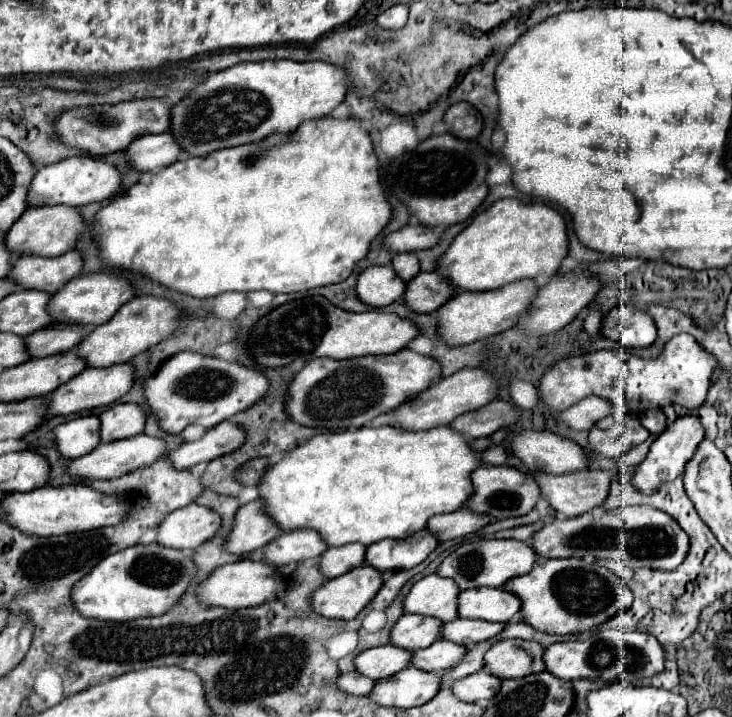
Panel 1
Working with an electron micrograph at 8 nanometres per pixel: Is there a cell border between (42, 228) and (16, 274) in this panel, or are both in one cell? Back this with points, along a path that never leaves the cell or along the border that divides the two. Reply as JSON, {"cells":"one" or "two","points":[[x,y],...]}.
{"cells":"two","points":[[15,256],[21,257],[27,255],[35,255],[35,257],[56,257],[57,255],[64,254],[64,252],[70,251],[72,249]]}

